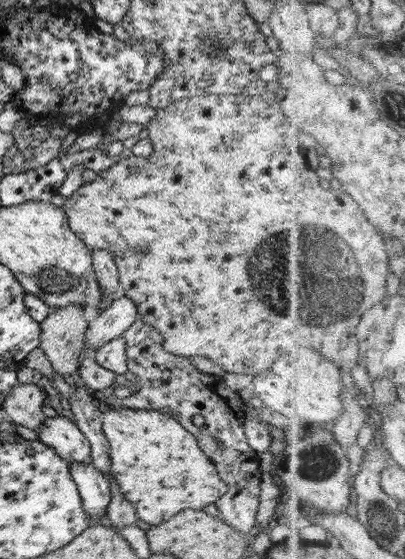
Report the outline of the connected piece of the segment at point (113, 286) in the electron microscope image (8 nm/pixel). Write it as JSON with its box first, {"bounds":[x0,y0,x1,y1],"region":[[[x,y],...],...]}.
{"bounds":[91,250,120,313],"region":[[[91,250],[91,262],[97,285],[101,286],[102,297],[98,302],[100,309],[97,310],[101,313],[111,304],[115,296],[120,294],[118,272],[108,250]]]}

